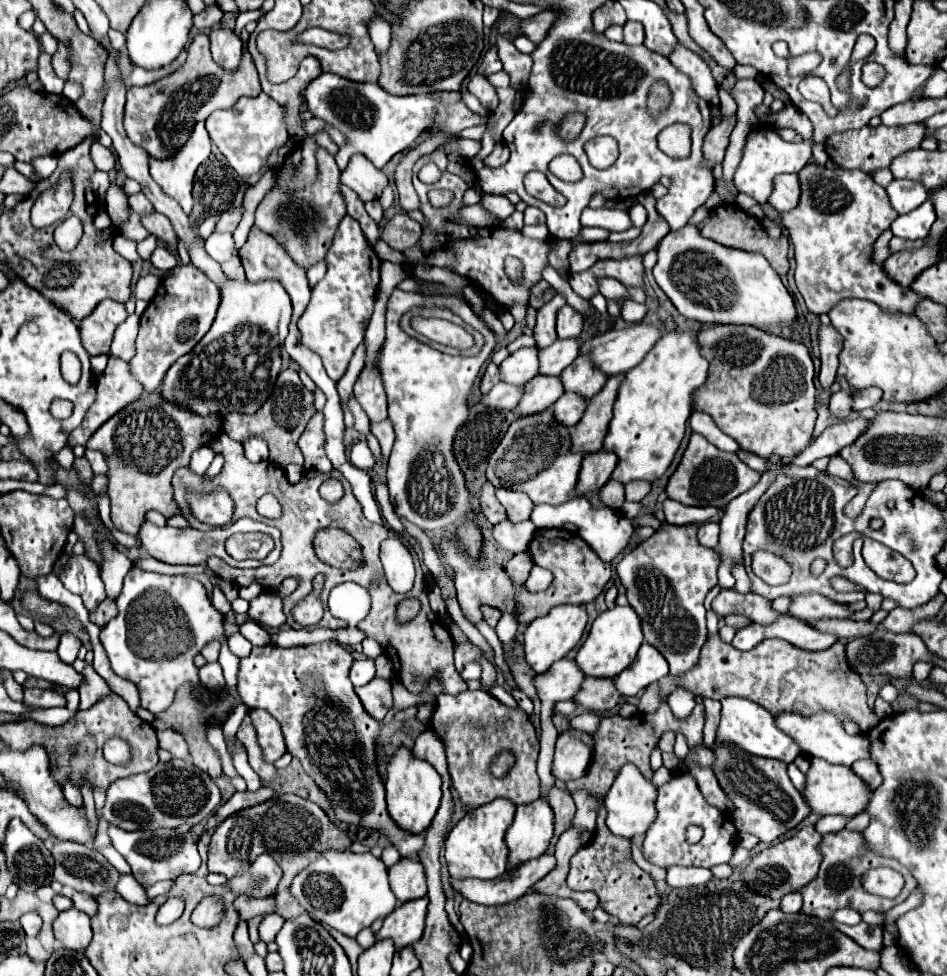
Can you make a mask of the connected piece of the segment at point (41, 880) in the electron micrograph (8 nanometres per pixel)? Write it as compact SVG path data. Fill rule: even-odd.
M12 820L8 824L2 850L6 854L6 868L20 890L36 892L40 886L52 882L54 858L22 820Z

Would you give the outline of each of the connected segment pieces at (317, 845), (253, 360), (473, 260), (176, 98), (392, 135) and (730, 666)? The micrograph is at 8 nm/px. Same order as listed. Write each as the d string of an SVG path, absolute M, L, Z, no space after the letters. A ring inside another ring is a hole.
M280 794L276 800L266 800L262 804L250 806L246 810L240 810L232 816L228 816L224 822L218 824L218 828L212 834L210 850L208 850L208 870L224 874L226 878L234 876L234 872L246 868L250 862L256 860L258 854L270 854L274 860L278 860L280 868L284 870L284 888L278 888L274 894L276 898L276 913L284 918L296 918L304 914L304 908L294 902L290 894L290 882L292 878L310 864L324 848L340 848L348 850L352 840L344 830L340 830L326 812L316 806L310 800L304 800L296 794Z
M234 280L220 286L220 308L198 348L180 356L162 382L164 400L198 414L256 412L274 388L280 372L280 348L288 336L292 304L278 280Z
M429 155L419 158L413 168L413 185L420 196L420 210L426 216L426 226L422 228L422 242L416 248L406 250L404 254L410 260L422 262L422 264L430 264L430 266L446 266L450 264L450 268L454 268L458 274L464 274L468 280L474 282L474 286L480 292L492 294L502 306L510 308L514 302L528 302L528 290L540 280L538 272L548 266L548 250L552 248L554 240L546 240L546 244L538 244L538 240L522 240L520 232L512 232L500 226L492 226L492 228L466 228L464 224L458 224L458 208L462 202L462 194L469 187L464 184L464 180L456 174L450 174L448 180L444 180L446 176L442 176L438 182L434 184L424 184L418 180L420 169L428 161ZM430 190L452 190L454 198L446 208L434 208L428 200L428 192ZM508 256L514 256L522 262L522 280L520 282L512 282L508 278L508 274L504 272L504 260Z
M196 34L188 46L186 62L172 74L146 84L132 86L126 94L124 130L128 138L144 148L154 158L172 156L190 136L198 120L206 120L214 110L232 108L240 96L258 96L262 92L258 72L246 49L242 52L240 66L226 70L218 66L208 48L208 34Z
M320 74L314 84L306 88L308 110L346 136L346 146L336 154L340 170L346 168L354 154L364 154L376 168L382 168L394 154L410 148L432 124L438 112L438 100L432 94L390 96L378 84L354 84L338 74Z
M708 638L700 654L698 668L682 676L682 686L702 698L748 698L764 706L774 716L782 712L800 716L832 712L842 724L844 720L856 722L862 732L872 730L880 722L866 704L866 684L862 682L862 676L850 666L844 642L836 642L822 652L808 652L780 638L770 638L758 644L754 650L742 652L720 638Z

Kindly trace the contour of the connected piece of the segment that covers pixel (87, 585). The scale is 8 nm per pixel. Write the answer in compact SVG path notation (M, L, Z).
M70 556L68 562L58 572L60 582L72 592L80 594L84 606L94 612L102 600L106 600L104 582L100 580L100 570L96 562L86 556Z

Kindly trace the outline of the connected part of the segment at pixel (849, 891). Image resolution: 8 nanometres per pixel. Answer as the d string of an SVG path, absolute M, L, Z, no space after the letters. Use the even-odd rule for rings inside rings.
M838 830L838 832L830 832L824 836L822 844L820 844L820 850L822 850L822 864L820 864L820 872L818 876L806 884L802 888L802 898L804 898L804 906L802 906L802 912L810 914L810 916L818 916L822 920L830 920L830 912L838 910L838 908L854 908L858 910L860 914L866 912L866 910L874 910L874 912L886 912L890 908L894 908L896 904L904 902L908 898L908 894L916 888L916 884L912 884L912 874L906 866L902 866L898 860L894 858L886 858L886 856L880 856L872 850L866 848L866 840L864 840L864 834L862 832L854 832L854 830ZM880 866L888 866L896 872L900 872L904 876L904 888L902 892L898 894L898 898L882 898L882 896L874 896L870 892L864 890L862 886L862 876L864 872L868 872L870 868L880 868Z

